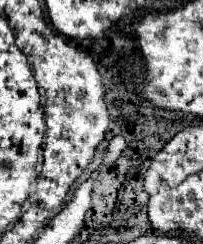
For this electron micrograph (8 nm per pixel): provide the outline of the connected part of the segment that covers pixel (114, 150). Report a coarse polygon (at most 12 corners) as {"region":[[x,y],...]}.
{"region":[[114,136],[108,152],[104,156],[106,166],[126,148],[126,140],[122,136]]}

